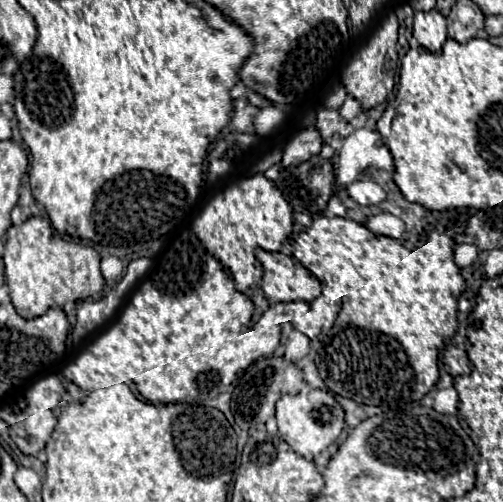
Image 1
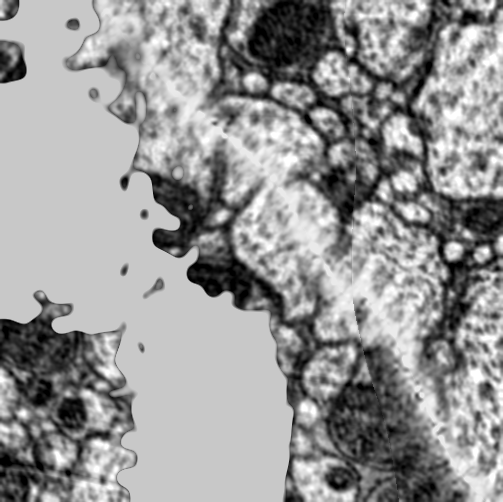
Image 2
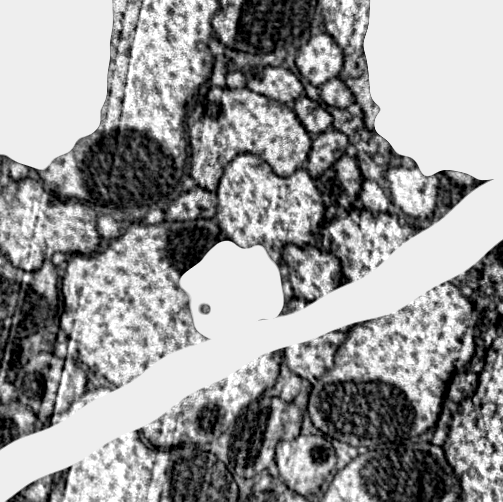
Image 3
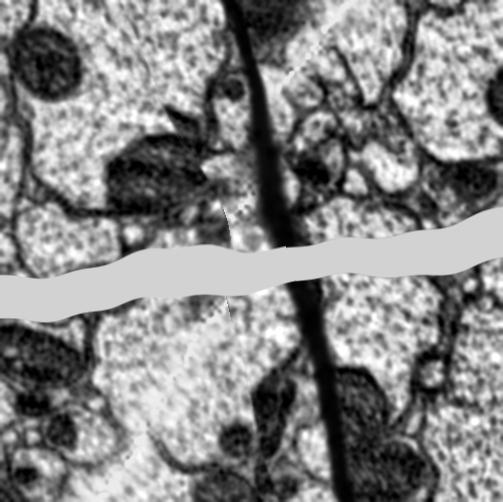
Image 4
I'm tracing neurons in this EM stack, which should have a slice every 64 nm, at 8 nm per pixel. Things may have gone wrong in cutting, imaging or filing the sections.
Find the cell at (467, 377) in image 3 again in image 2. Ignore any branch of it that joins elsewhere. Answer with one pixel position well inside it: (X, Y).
(441, 355)

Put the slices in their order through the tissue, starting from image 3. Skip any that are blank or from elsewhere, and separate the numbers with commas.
3, 4, 1, 2

